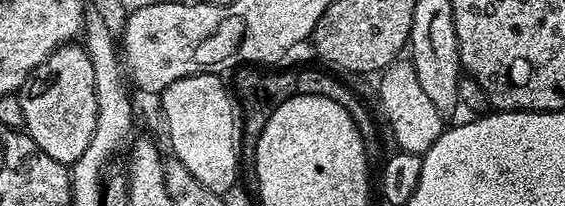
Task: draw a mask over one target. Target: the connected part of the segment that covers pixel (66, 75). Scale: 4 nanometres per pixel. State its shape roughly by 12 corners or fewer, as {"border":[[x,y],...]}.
{"border":[[54,49],[19,99],[49,159],[81,159],[97,127],[93,63]]}

